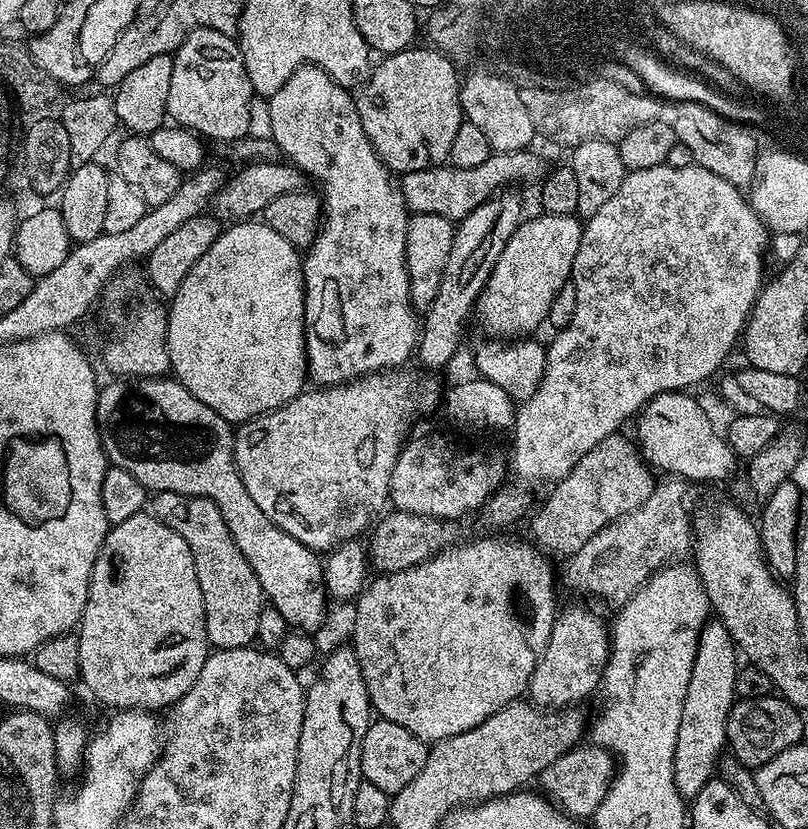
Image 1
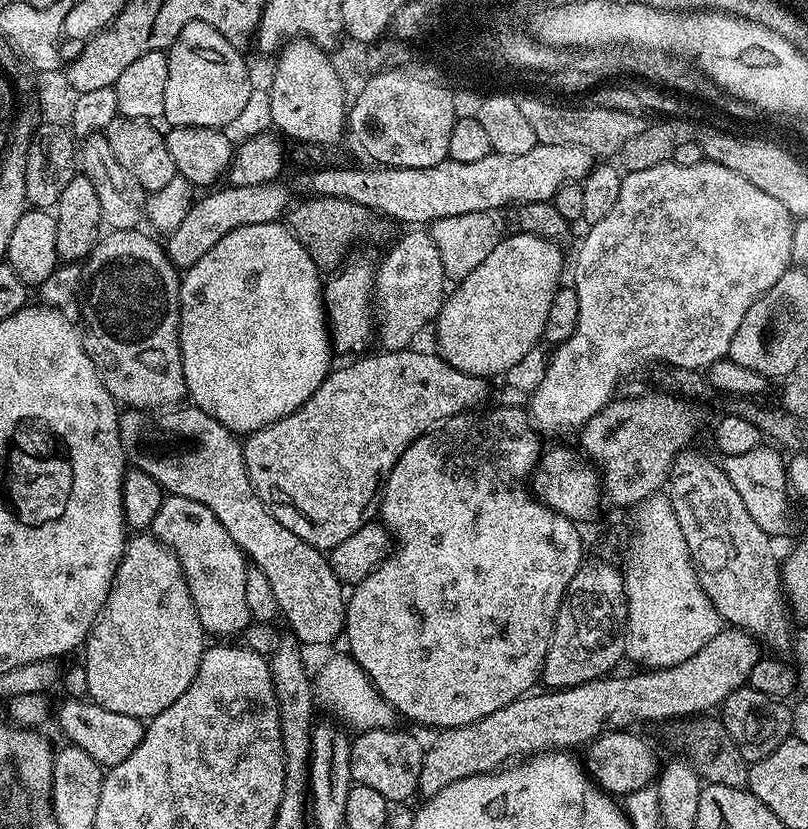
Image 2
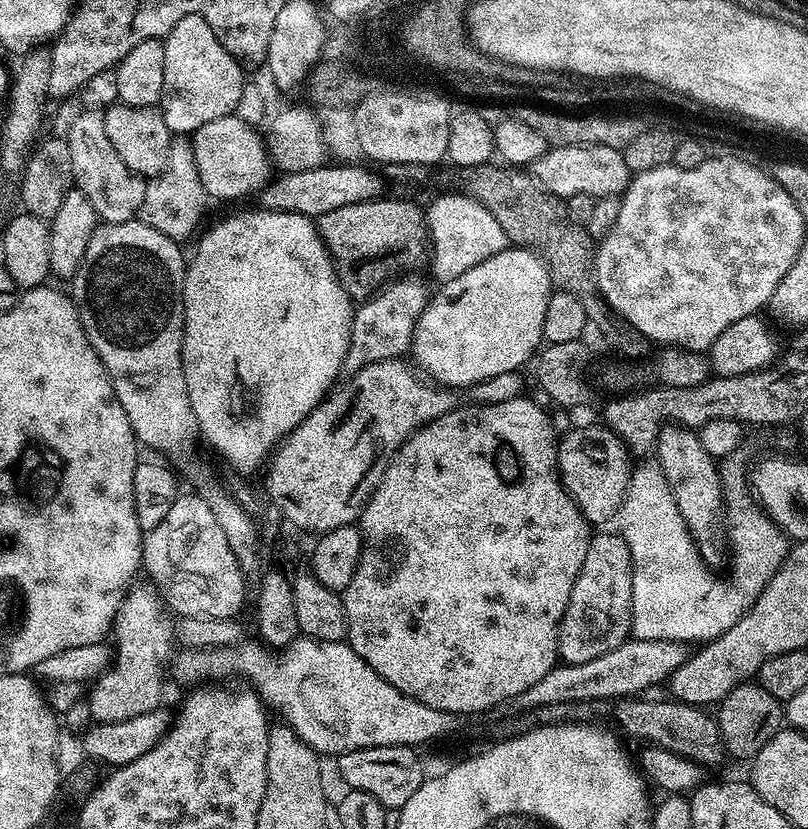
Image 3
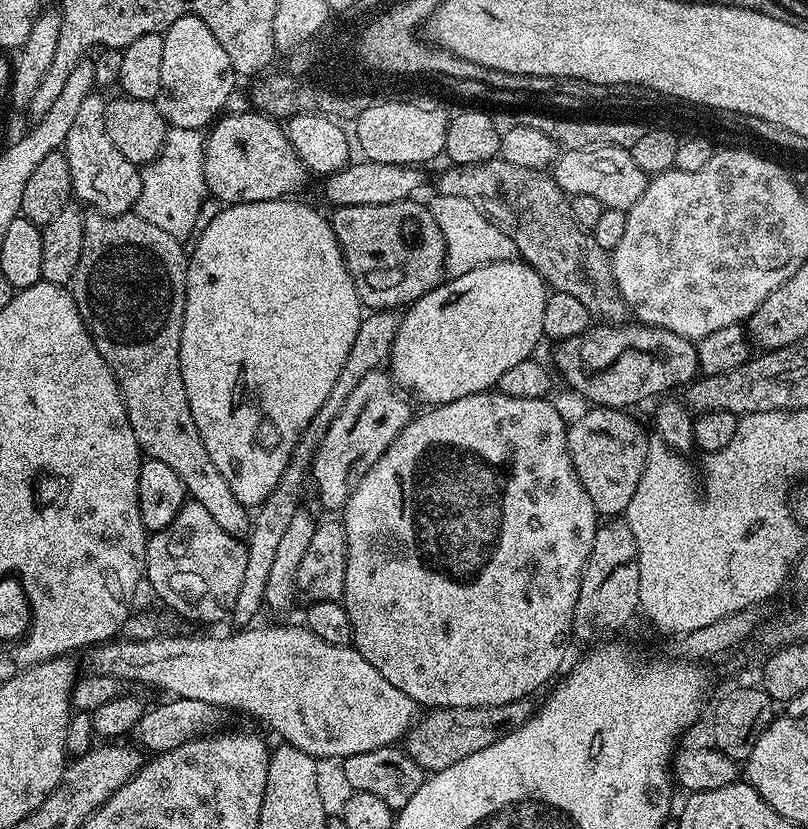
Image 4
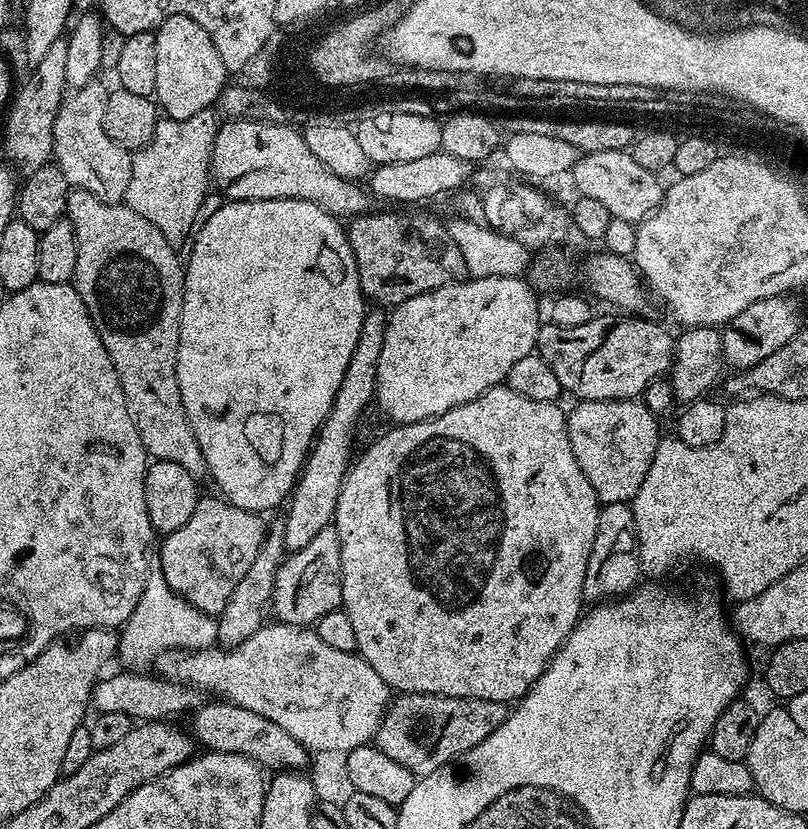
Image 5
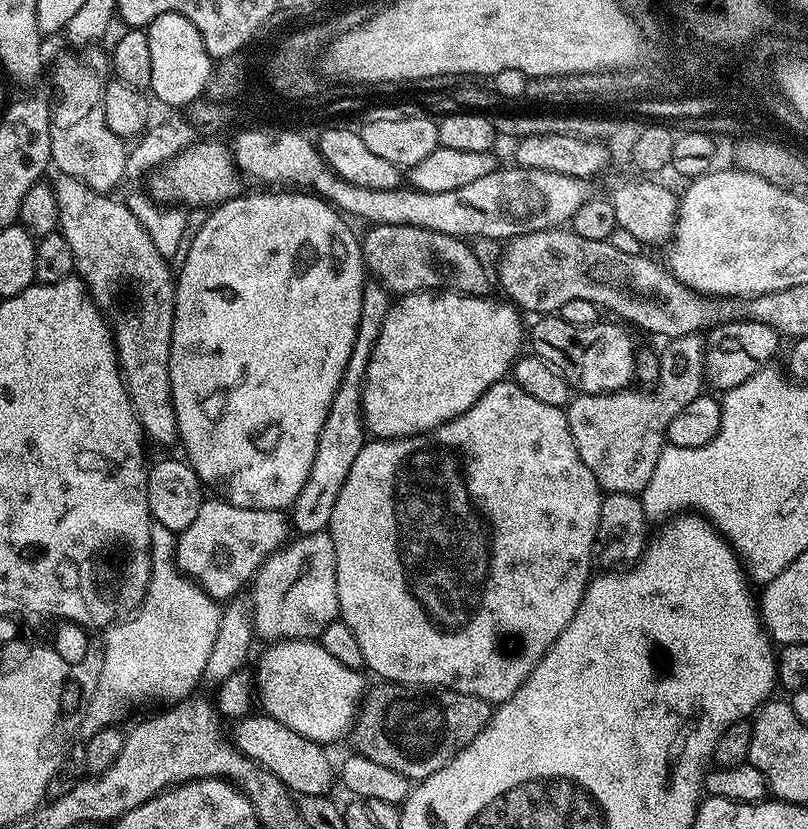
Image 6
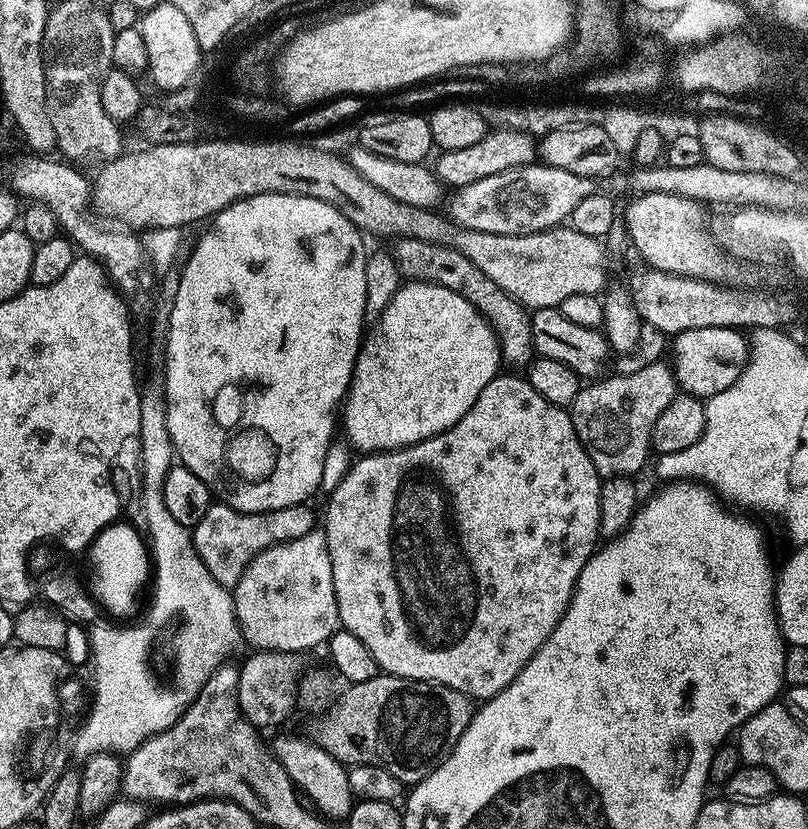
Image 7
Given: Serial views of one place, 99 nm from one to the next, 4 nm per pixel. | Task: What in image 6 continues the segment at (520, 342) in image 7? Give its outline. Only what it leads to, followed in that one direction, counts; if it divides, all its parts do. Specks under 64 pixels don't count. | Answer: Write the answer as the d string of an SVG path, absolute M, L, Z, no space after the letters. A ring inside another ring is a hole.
M377 224L362 236L362 251L371 275L378 278L392 294L407 294L425 290L459 292L461 296L491 297L494 280L476 257L467 239L426 230L418 226Z

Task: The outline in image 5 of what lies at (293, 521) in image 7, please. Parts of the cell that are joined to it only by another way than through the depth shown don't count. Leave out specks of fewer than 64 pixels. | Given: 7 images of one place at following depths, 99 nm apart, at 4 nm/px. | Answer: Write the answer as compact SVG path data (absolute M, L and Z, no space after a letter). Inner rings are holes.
M201 498L194 506L194 514L190 514L190 522L167 533L158 553L170 590L213 618L219 617L226 602L230 602L238 578L250 570L266 531L265 521L260 521L263 519L257 513L242 510L223 498L215 499Z

